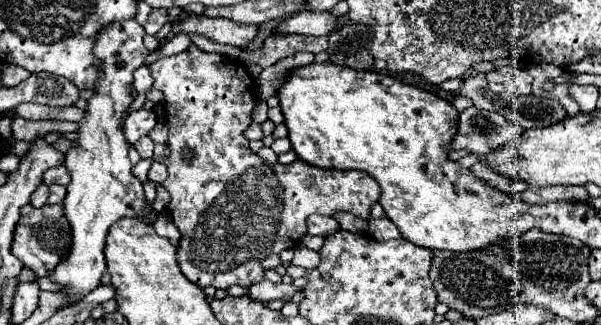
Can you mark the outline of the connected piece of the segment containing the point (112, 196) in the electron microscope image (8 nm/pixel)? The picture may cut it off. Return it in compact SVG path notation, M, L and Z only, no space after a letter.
M135 20L113 22L97 36L93 54L103 64L103 78L95 86L95 96L89 98L89 108L79 122L79 140L75 148L65 154L65 166L71 174L67 196L63 200L63 212L71 226L71 250L59 266L49 270L49 278L61 286L61 294L69 298L69 306L77 304L83 296L101 284L105 272L105 236L109 226L123 216L143 218L149 214L149 204L141 180L133 174L133 164L127 158L129 142L123 136L121 116L133 102L129 84L133 82L133 70L145 62L149 50L143 44L145 30Z

